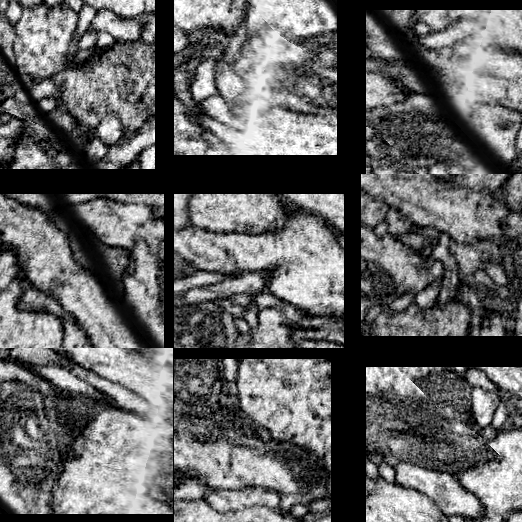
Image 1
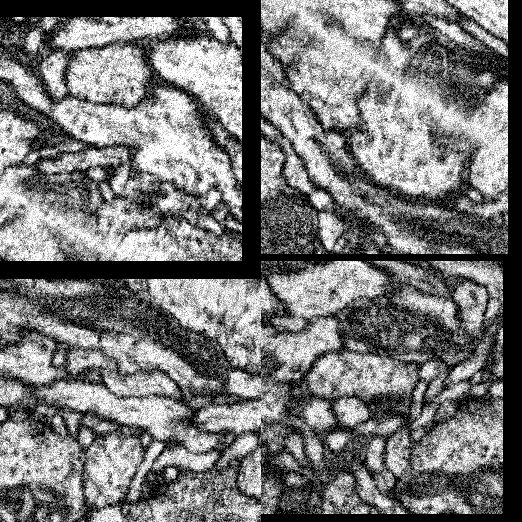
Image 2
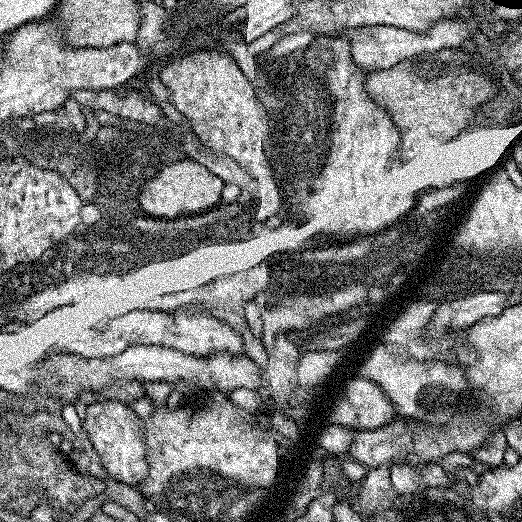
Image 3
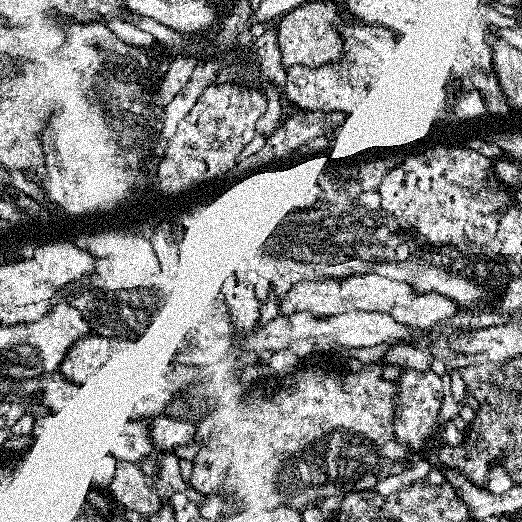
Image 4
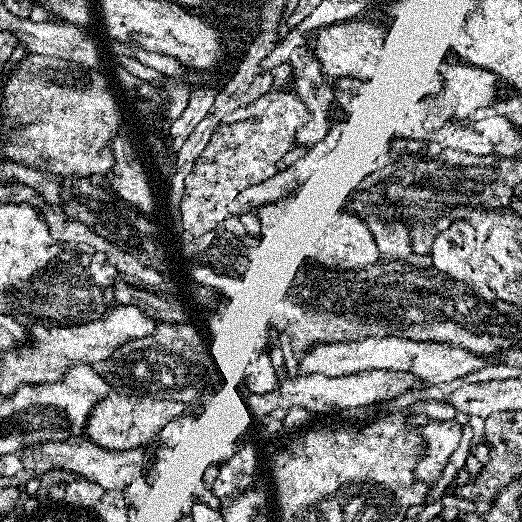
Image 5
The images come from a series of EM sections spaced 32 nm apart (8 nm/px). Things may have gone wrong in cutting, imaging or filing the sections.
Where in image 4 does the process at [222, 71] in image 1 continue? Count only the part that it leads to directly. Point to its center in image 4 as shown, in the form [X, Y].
[209, 465]

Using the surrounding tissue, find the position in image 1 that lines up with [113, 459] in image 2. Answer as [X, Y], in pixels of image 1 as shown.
[44, 30]

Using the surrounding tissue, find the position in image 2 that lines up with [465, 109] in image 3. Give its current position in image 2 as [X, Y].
[292, 70]

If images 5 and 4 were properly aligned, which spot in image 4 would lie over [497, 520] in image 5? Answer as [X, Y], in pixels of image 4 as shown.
[489, 487]

